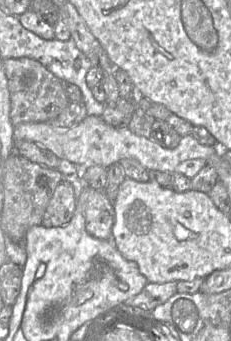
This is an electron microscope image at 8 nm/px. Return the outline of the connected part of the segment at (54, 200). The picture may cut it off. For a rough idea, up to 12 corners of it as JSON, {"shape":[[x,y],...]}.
{"shape":[[62,180],[45,210],[42,226],[61,227],[76,209],[71,183]]}

